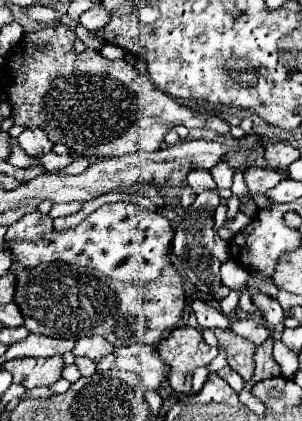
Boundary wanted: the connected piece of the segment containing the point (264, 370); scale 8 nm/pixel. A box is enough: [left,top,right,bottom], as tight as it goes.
[243,340,280,390]

